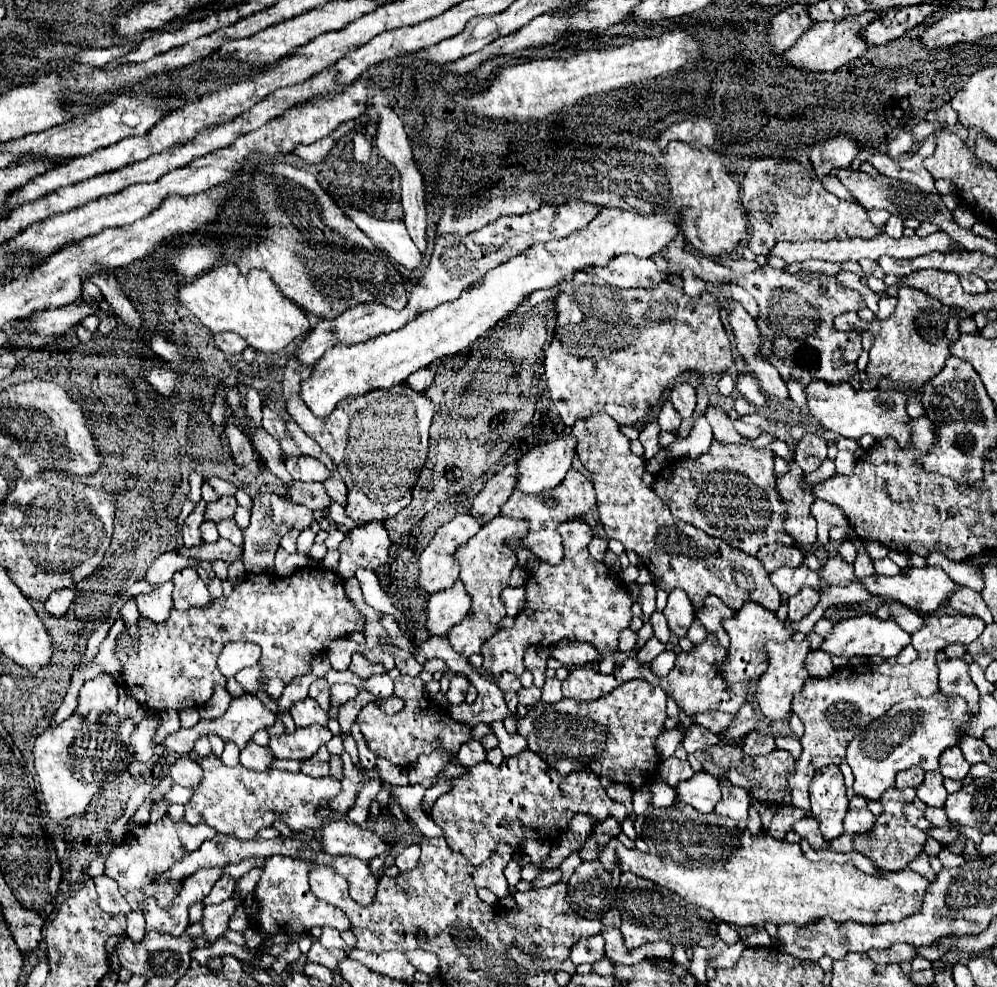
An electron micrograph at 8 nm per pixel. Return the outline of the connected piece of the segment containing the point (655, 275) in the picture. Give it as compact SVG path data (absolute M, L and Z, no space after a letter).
M631 254L615 256L605 268L595 266L595 268L585 268L583 272L595 278L601 278L603 282L623 290L653 288L661 280L671 280L671 276L665 272L659 272L649 258L635 258Z

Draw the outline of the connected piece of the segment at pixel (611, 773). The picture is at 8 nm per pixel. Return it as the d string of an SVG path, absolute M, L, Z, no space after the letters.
M631 680L595 702L575 702L563 698L555 704L535 704L529 708L527 716L517 722L517 732L529 742L529 748L561 776L567 776L575 770L591 770L597 776L605 776L629 788L641 788L657 776L657 768L661 764L661 758L655 750L655 740L663 732L663 722L667 716L665 702L667 696L659 686L643 680Z

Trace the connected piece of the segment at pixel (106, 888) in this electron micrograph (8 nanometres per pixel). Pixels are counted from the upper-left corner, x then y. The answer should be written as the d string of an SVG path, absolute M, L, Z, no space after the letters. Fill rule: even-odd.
M103 874L103 876L97 876L93 880L95 880L95 886L97 886L97 894L99 894L99 906L105 912L111 912L111 914L127 914L131 910L127 906L125 898L119 894L113 878L109 878L109 876Z

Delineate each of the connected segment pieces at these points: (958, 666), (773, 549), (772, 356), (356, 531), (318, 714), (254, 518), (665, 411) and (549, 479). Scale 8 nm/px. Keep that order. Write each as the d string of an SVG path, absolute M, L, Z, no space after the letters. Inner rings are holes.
M947 658L937 662L937 666L939 666L939 688L945 694L967 698L967 702L971 702L971 710L975 710L975 706L979 706L979 690L969 676L967 662L959 658Z
M769 544L759 550L759 560L763 562L765 570L777 570L781 566L797 568L803 564L803 552L797 550L795 546L783 546L783 544Z
M769 264L737 280L759 304L757 328L761 332L761 356L765 356L781 374L783 382L791 380L807 386L821 380L829 384L849 382L861 390L857 358L861 354L861 336L857 332L835 330L833 318L843 312L859 312L865 308L863 296L837 282L835 276L811 274L805 280L801 274L789 274Z
M367 522L355 526L345 534L345 540L339 546L339 576L347 580L353 578L357 568L379 568L387 562L390 546L391 540L381 522Z
M305 698L301 702L295 702L291 708L291 716L293 716L297 728L315 723L326 726L329 721L327 712L313 698Z
M259 492L253 496L253 506L251 506L251 522L243 530L243 564L247 572L271 572L273 568L273 556L279 548L279 540L289 532L289 530L305 530L313 522L313 514L307 506L297 504L285 496L279 496L275 492Z
M665 402L661 412L659 412L659 426L661 430L677 430L681 424L679 412L671 406L671 402Z
M559 434L535 444L519 462L517 490L525 494L539 494L557 486L575 458L577 438L573 434Z

